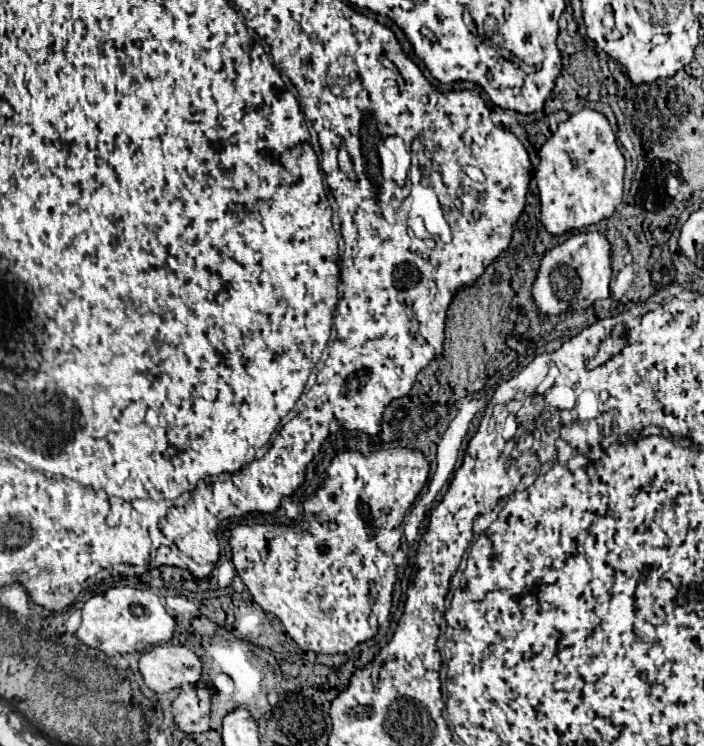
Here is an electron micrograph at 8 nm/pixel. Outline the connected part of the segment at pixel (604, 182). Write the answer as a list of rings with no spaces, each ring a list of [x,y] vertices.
[[[592,108],[572,114],[540,148],[536,182],[542,204],[542,224],[552,236],[580,230],[610,218],[622,202],[624,156],[608,118]]]

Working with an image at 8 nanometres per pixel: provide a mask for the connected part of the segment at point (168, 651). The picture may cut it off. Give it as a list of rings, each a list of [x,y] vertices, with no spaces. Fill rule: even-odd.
[[[154,646],[140,656],[140,674],[150,690],[168,692],[196,684],[202,662],[188,646]]]

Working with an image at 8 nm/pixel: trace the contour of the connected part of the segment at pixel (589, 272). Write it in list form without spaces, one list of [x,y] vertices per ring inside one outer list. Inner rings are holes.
[[[576,232],[562,244],[548,250],[532,288],[532,296],[544,314],[566,314],[592,306],[596,300],[610,296],[612,278],[612,244],[602,232]]]

